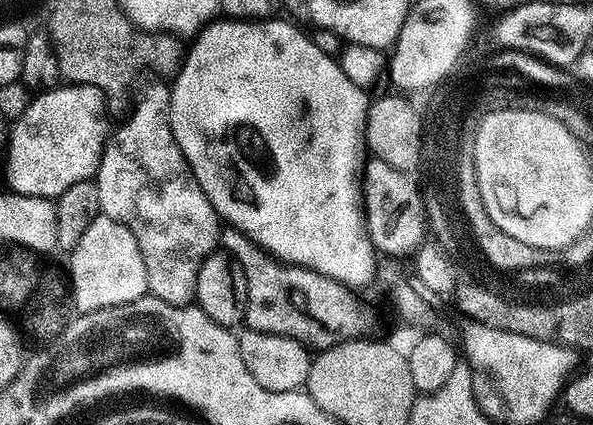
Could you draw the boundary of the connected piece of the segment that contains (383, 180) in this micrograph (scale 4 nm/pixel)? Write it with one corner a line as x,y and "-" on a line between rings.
371,157
365,163
362,193
366,230
379,255
404,260
408,256
407,250
419,248
418,238
423,230
418,197
422,190
412,179
407,171
392,168
392,164
384,164
379,158

